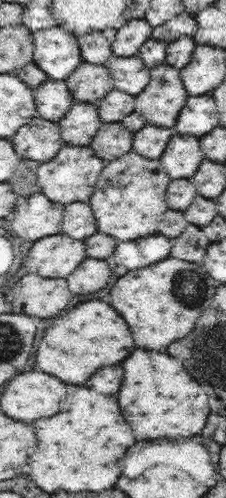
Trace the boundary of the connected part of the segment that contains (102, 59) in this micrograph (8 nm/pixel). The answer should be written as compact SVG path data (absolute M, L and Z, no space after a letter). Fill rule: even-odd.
M105 28L99 32L87 32L78 36L82 60L91 64L107 65L112 59L112 44L116 37L116 28Z

